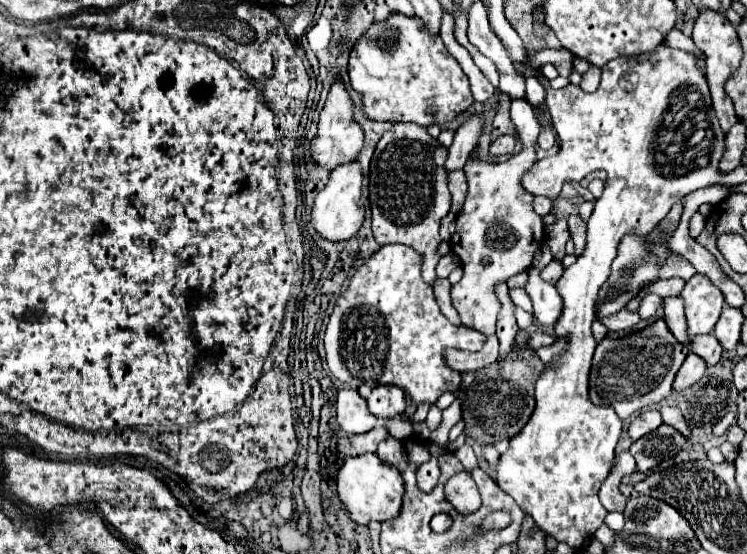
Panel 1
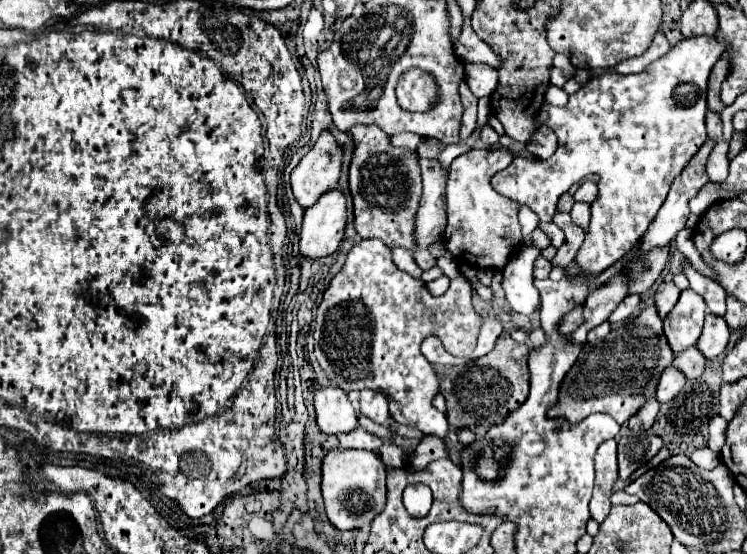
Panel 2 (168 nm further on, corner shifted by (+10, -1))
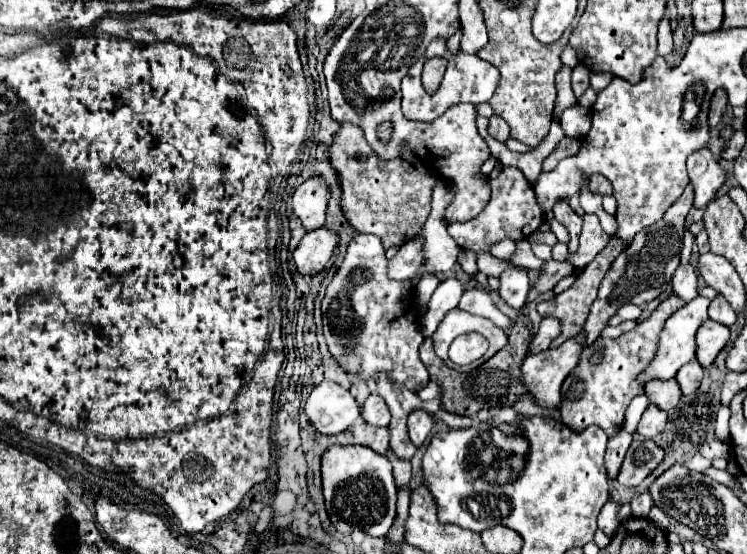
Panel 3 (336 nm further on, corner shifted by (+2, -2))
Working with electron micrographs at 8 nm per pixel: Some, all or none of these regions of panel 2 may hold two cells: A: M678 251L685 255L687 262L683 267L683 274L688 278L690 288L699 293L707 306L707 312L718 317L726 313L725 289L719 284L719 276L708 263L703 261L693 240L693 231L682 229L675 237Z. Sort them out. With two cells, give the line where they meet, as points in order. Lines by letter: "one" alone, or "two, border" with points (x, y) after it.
A: two, border (687, 262), (705, 276), (718, 282)

